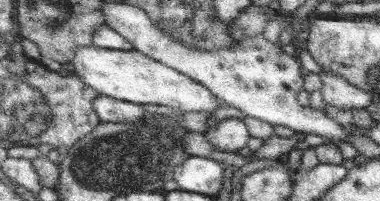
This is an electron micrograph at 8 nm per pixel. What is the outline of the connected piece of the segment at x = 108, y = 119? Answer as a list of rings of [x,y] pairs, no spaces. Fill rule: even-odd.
[[[100,95],[96,99],[96,110],[106,123],[136,123],[146,117],[144,105],[129,101],[122,101],[107,95]]]

